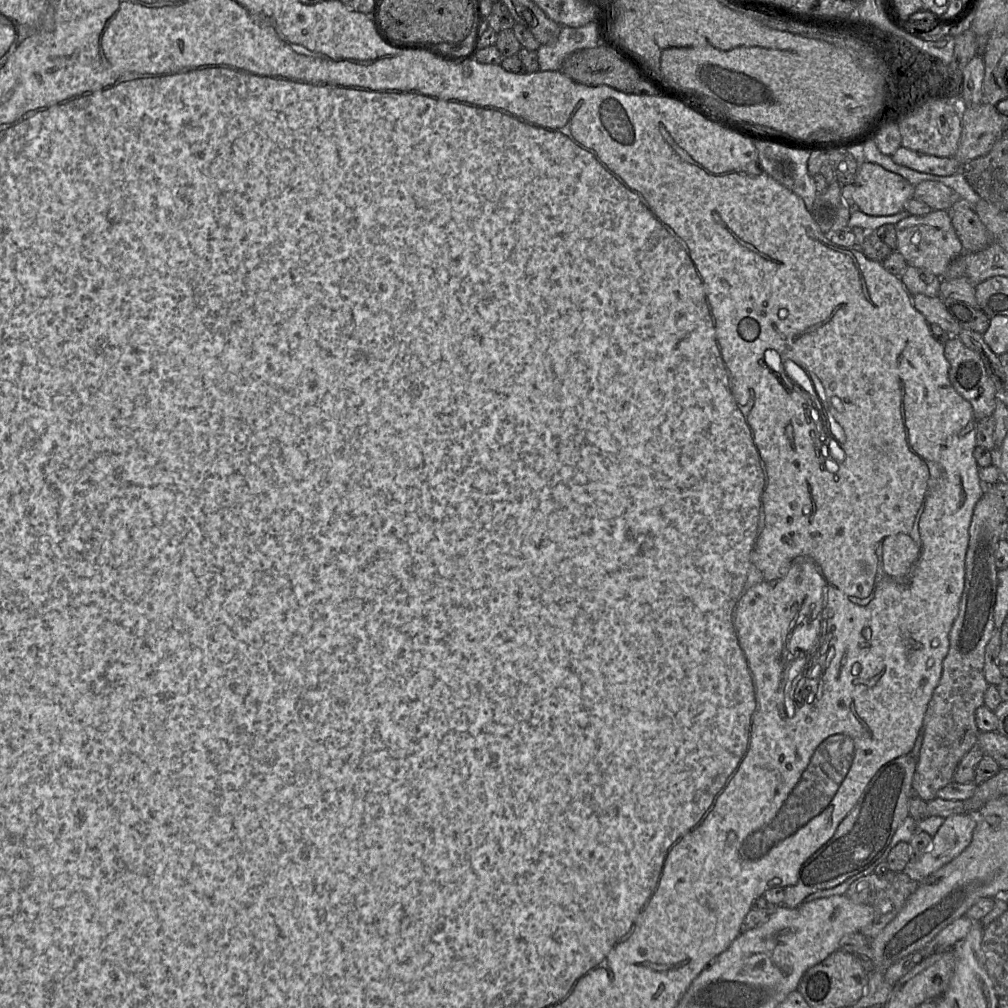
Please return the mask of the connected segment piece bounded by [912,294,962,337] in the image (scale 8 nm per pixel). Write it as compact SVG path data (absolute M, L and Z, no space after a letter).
M916 294L912 295L912 303L929 324L937 324L952 337L956 337L961 331L962 328L949 314L939 297Z

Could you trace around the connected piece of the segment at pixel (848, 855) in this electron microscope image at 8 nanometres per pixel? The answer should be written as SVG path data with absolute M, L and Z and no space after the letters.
M906 754L884 764L876 772L832 838L803 863L797 882L784 888L783 906L800 906L808 895L843 883L867 869L884 853L895 831L909 815L908 796L917 763L911 754Z

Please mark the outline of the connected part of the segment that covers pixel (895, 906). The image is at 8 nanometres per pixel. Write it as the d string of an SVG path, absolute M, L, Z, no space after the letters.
M889 871L884 875L873 872L852 883L845 895L878 911L875 920L860 932L870 940L875 938L896 917L918 883L903 871Z

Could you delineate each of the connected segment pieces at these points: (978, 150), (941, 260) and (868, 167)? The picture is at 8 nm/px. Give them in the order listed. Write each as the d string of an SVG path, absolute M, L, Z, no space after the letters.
M989 103L962 107L961 135L954 156L961 166L990 152L1005 132L1001 117Z
M932 210L925 216L910 215L899 221L895 230L897 251L908 266L925 270L935 276L942 277L951 262L964 253L948 211Z
M862 161L854 182L855 208L869 216L891 216L904 211L915 186L882 166Z

